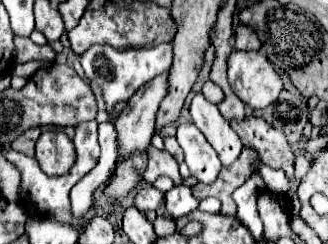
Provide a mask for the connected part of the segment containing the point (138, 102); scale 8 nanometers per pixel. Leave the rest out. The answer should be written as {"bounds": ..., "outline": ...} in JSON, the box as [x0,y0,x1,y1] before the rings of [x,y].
{"bounds":[115,73,167,159],"outline":[[[167,73],[151,79],[135,97],[129,99],[129,105],[115,119],[117,131],[117,155],[127,159],[135,151],[145,151],[151,145],[155,131],[155,113],[159,103],[167,95]]]}

